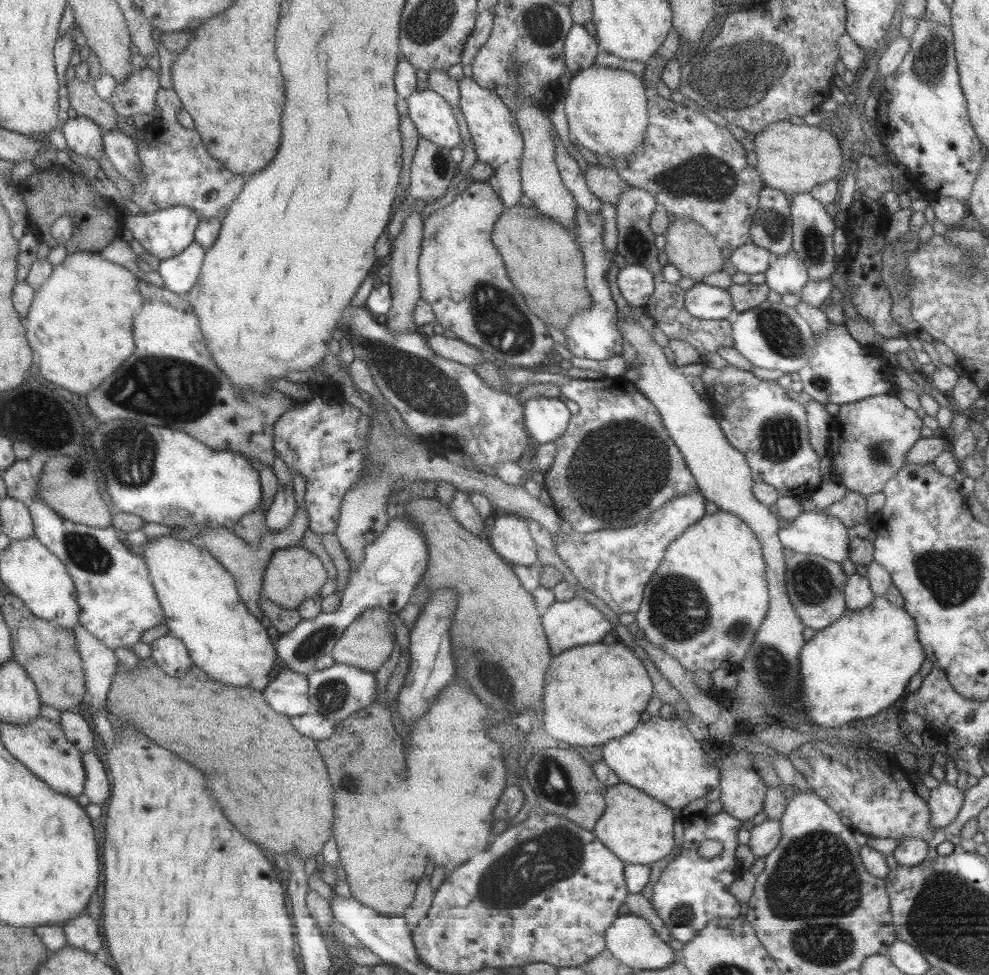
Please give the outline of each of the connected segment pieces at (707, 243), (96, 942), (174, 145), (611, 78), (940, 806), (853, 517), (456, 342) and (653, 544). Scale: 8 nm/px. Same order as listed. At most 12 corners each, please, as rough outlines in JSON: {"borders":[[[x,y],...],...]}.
{"borders":[[[668,224],[664,253],[699,283],[721,271],[721,248],[700,224]],[[81,911],[60,927],[67,944],[95,954],[97,920]],[[164,84],[136,144],[141,213],[177,204],[221,221],[244,185],[208,156]],[[578,70],[561,99],[570,138],[597,156],[645,138],[648,95],[629,71]],[[945,780],[929,792],[929,828],[957,816],[964,793]],[[850,490],[821,511],[849,531],[867,522],[866,497]],[[425,336],[426,345],[441,358],[475,368],[488,359],[457,338]],[[695,492],[627,528],[553,535],[578,584],[637,612],[665,549],[704,516]]]}

